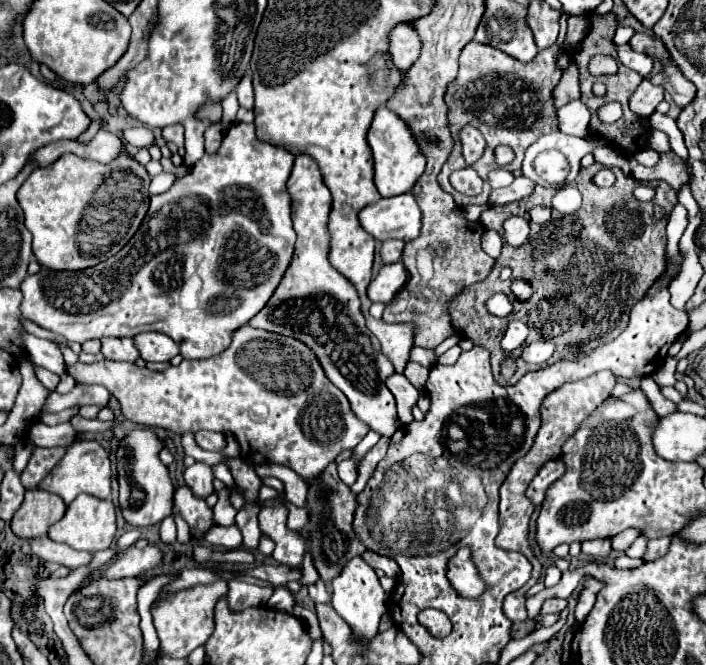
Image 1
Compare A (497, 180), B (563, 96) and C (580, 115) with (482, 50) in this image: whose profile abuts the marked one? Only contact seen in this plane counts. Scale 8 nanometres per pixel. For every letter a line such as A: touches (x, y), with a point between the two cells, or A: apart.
A: touches (488, 178)
B: touches (554, 90)
C: touches (557, 120)

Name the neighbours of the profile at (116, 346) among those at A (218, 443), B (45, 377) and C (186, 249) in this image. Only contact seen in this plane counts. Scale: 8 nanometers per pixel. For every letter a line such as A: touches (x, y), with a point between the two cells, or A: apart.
A: apart
B: apart
C: touches (116, 337)

